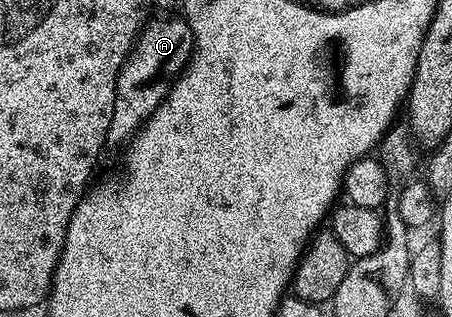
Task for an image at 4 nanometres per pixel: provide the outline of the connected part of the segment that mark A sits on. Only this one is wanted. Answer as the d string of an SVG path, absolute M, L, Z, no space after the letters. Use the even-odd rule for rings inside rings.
M151 18L134 40L134 50L130 52L116 77L116 101L112 101L112 121L106 134L107 144L111 148L113 146L121 148L133 139L134 134L148 121L148 117L152 117L154 110L166 100L166 92L169 91L171 82L182 74L186 64L190 62L190 57L194 53L192 29L186 25L185 18L177 18Z

